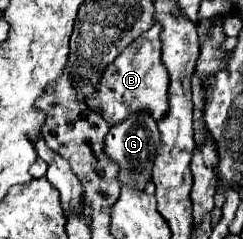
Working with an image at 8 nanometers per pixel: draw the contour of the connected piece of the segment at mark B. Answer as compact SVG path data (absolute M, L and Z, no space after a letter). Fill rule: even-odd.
M158 22L152 26L152 30L140 34L134 42L130 42L124 52L106 66L96 82L94 96L88 96L84 100L86 106L98 112L110 126L124 122L134 112L148 112L156 122L168 114L168 72L162 64Z

